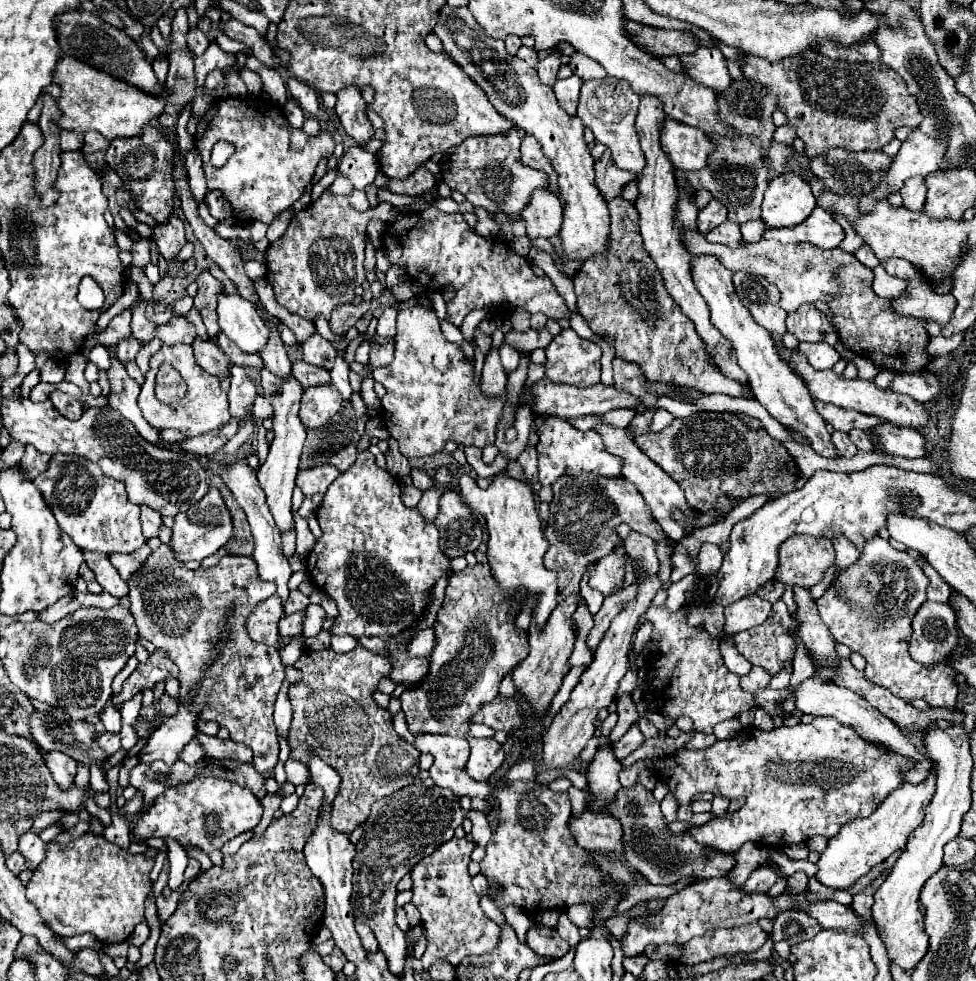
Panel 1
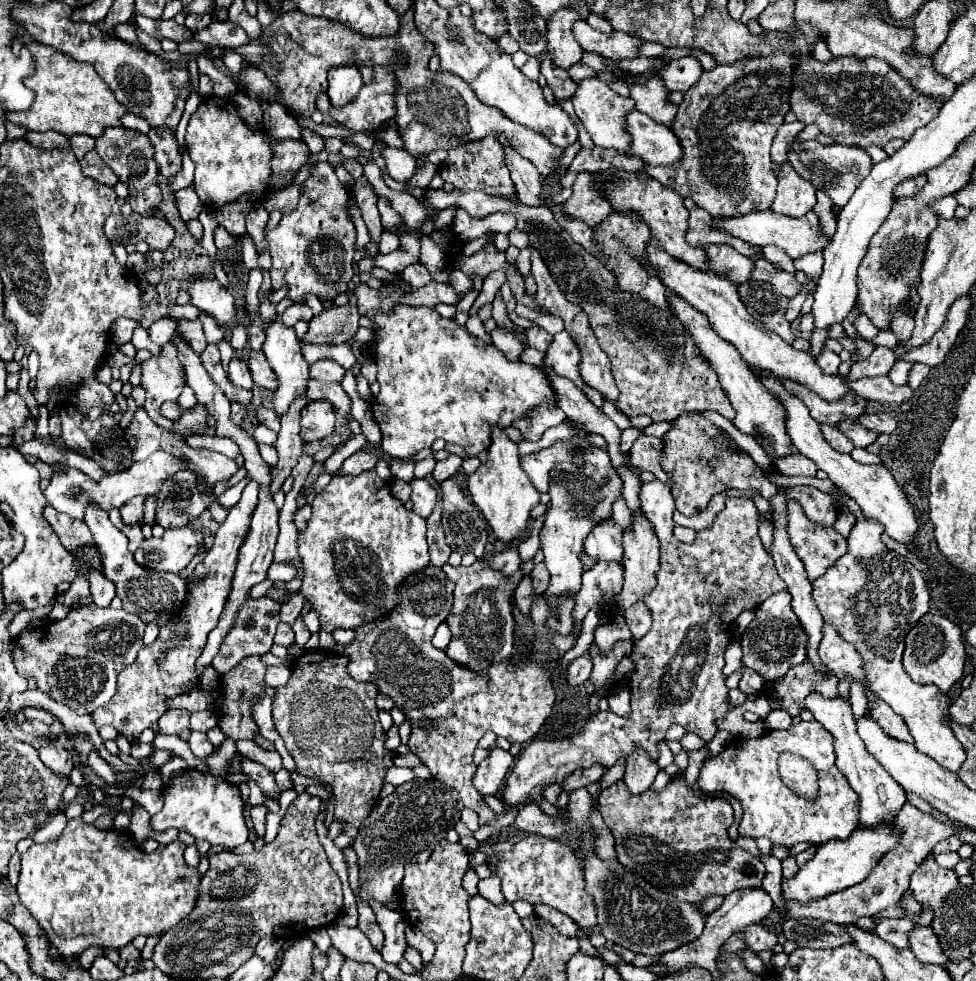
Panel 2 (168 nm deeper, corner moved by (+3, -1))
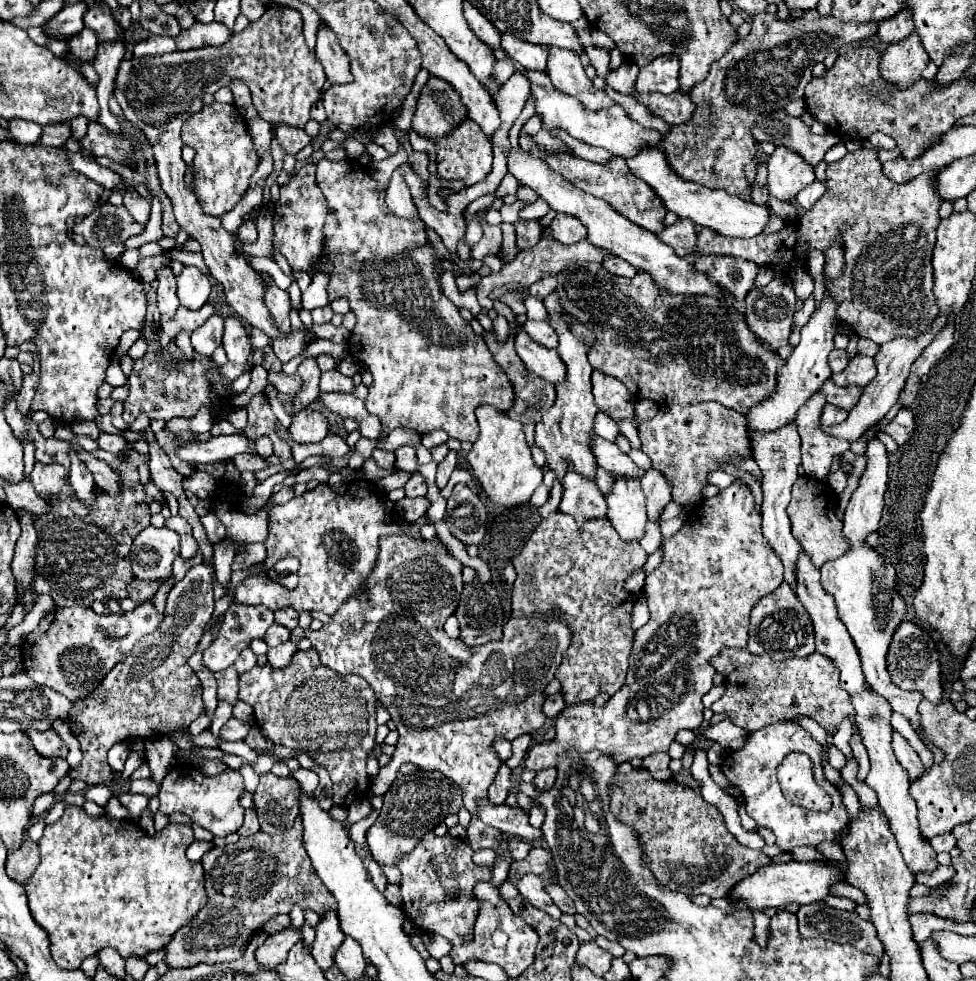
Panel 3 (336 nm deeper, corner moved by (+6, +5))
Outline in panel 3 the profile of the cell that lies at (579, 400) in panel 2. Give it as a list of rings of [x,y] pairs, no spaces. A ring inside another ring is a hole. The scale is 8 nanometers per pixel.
[[[520,331],[514,339],[516,343],[516,353],[532,371],[534,375],[540,375],[540,379],[548,379],[556,387],[556,383],[562,383],[566,379],[566,367],[558,355],[556,349],[546,349],[534,343],[524,331]]]

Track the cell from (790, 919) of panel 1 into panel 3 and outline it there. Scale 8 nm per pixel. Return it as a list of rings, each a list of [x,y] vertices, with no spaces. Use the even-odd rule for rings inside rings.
[[[812,903],[812,905],[804,905],[798,909],[798,931],[804,939],[816,939],[816,937],[822,937],[822,939],[832,939],[836,943],[850,943],[854,945],[856,949],[864,951],[864,953],[872,953],[872,955],[878,955],[882,957],[884,953],[884,947],[876,935],[876,929],[872,927],[870,921],[864,921],[858,917],[858,913],[848,913],[848,911],[840,911],[840,909],[834,909],[834,907],[828,907],[826,903]]]

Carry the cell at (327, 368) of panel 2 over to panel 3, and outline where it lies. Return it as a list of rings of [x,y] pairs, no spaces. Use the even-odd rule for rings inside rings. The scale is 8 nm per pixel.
[[[332,369],[320,375],[320,391],[352,391],[354,383],[350,377]]]

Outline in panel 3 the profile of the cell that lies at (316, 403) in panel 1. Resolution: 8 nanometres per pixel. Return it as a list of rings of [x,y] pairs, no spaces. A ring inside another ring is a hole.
[[[310,407],[296,413],[292,419],[292,425],[290,425],[292,439],[298,443],[322,441],[328,435],[328,431],[330,431],[328,417],[322,411],[316,411]]]

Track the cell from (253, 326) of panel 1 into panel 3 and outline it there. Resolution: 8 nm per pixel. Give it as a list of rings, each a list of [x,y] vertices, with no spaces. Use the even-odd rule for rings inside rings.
[[[184,267],[178,279],[178,299],[188,309],[200,309],[208,297],[212,283],[198,267]]]

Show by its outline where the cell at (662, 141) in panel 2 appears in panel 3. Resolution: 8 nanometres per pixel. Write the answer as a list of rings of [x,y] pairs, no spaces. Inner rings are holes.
[[[532,85],[532,95],[536,97],[536,113],[542,115],[546,129],[554,129],[554,127],[564,129],[574,139],[584,141],[584,143],[594,145],[594,147],[604,147],[612,155],[628,159],[630,155],[638,155],[642,149],[662,145],[662,133],[660,131],[642,127],[640,123],[630,119],[630,115],[620,105],[614,105],[610,109],[602,109],[602,111],[596,111],[596,113],[588,113],[588,111],[582,109],[580,101],[576,101],[570,95],[564,95],[560,91],[546,91],[538,85]]]

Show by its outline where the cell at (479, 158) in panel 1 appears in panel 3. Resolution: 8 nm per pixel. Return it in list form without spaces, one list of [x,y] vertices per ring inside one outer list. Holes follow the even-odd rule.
[[[470,119],[460,123],[446,139],[438,141],[438,177],[446,179],[446,181],[462,181],[466,187],[484,181],[486,175],[492,171],[492,143],[490,139],[484,135],[484,131],[480,131],[478,123],[472,123]]]

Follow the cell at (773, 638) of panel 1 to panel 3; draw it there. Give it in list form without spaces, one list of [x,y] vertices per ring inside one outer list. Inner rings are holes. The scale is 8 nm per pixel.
[[[782,583],[774,593],[760,599],[760,603],[752,609],[748,625],[748,651],[754,655],[770,653],[774,661],[784,661],[788,657],[806,657],[814,653],[812,621],[788,583]]]

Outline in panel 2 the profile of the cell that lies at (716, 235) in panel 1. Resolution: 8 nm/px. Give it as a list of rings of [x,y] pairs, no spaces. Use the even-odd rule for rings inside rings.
[[[709,245],[705,249],[705,253],[709,257],[711,273],[721,275],[737,285],[751,281],[751,273],[753,273],[755,265],[747,257],[737,253],[731,245]]]

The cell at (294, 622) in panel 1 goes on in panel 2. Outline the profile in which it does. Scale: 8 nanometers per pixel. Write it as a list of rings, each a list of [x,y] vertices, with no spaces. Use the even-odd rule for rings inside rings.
[[[279,623],[279,629],[275,633],[275,643],[277,645],[285,645],[285,647],[293,643],[293,629],[291,629],[291,625]]]

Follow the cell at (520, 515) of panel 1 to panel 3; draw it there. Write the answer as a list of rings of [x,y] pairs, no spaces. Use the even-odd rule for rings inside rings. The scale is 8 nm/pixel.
[[[482,405],[476,409],[480,435],[468,453],[468,463],[472,467],[472,475],[478,481],[482,493],[496,505],[516,507],[530,501],[534,489],[542,483],[542,471],[534,463],[530,447],[524,439],[522,425],[512,421],[506,413],[498,411],[492,405]]]

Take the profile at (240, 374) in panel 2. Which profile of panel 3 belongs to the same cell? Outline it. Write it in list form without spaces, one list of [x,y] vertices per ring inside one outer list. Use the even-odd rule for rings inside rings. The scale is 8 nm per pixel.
[[[226,317],[222,347],[226,349],[228,361],[234,363],[234,365],[244,365],[244,363],[250,361],[252,345],[250,345],[250,341],[248,341],[248,331],[246,331],[246,327],[244,327],[238,319],[234,319],[234,317]]]

